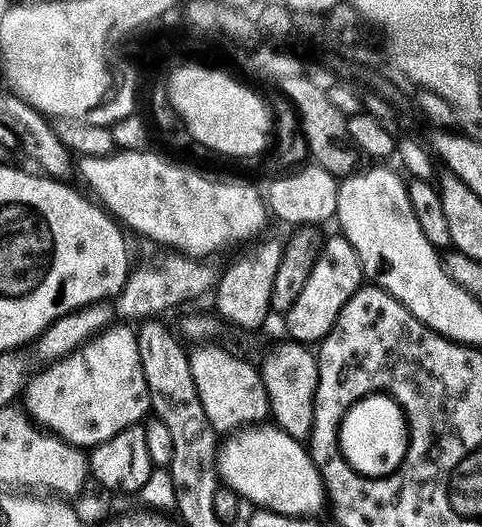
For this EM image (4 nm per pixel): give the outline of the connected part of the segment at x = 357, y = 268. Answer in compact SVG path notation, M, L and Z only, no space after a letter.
M337 237L323 244L316 263L312 267L306 287L302 289L302 295L293 305L286 316L288 331L293 340L305 345L319 344L320 340L327 337L330 329L335 325L337 316L346 305L355 291L365 286L366 268L359 253L350 245L350 241L343 237Z

